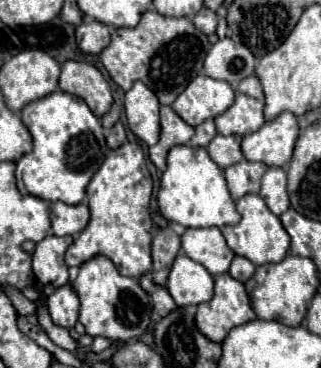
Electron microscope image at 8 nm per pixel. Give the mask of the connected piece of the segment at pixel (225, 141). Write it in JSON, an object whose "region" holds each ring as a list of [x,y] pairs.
{"region":[[[215,135],[215,139],[209,143],[207,151],[209,151],[209,157],[221,167],[229,167],[233,163],[239,163],[243,161],[243,153],[241,153],[241,137],[239,135]]]}

